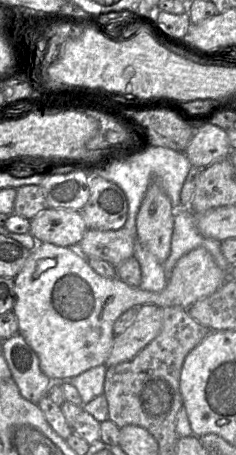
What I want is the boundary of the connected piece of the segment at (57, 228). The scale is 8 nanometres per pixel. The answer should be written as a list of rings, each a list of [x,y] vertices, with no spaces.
[[[45,208],[30,220],[29,233],[37,242],[77,246],[87,230],[81,211]]]

